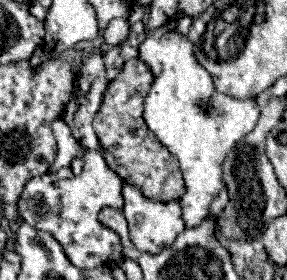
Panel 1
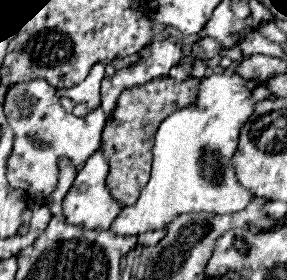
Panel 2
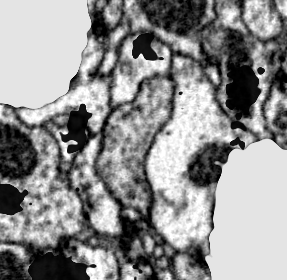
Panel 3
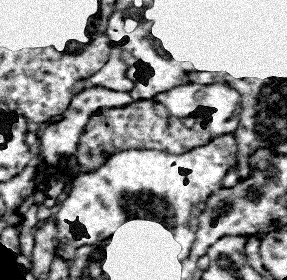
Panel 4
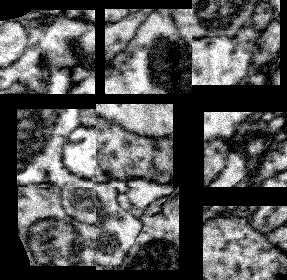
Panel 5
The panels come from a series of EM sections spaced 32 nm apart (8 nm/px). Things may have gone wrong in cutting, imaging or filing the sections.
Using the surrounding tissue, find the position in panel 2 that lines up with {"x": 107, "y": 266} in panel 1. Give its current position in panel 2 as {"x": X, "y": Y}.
{"x": 25, "y": 197}

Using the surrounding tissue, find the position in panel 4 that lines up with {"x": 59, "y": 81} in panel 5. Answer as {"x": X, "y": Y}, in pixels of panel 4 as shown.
{"x": 245, "y": 170}

